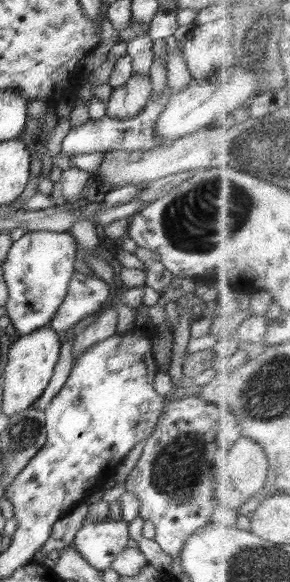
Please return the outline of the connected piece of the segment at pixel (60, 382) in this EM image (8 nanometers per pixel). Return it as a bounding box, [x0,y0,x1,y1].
[33,335,74,411]

